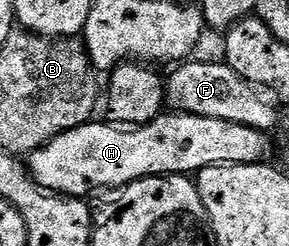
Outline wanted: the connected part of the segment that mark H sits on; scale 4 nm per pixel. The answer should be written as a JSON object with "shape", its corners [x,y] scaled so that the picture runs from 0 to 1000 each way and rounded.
{"shape":[[[585,451],[543,472],[516,504],[405,512],[384,496],[332,500],[308,496],[228,528],[93,638],[100,699],[152,776],[215,797],[304,805],[315,801],[315,780],[346,780],[356,764],[412,772],[439,748],[522,715],[633,715],[758,667],[907,667],[945,646],[945,557],[931,541],[830,508],[824,496],[768,496],[768,480],[699,480],[640,455]]]}

